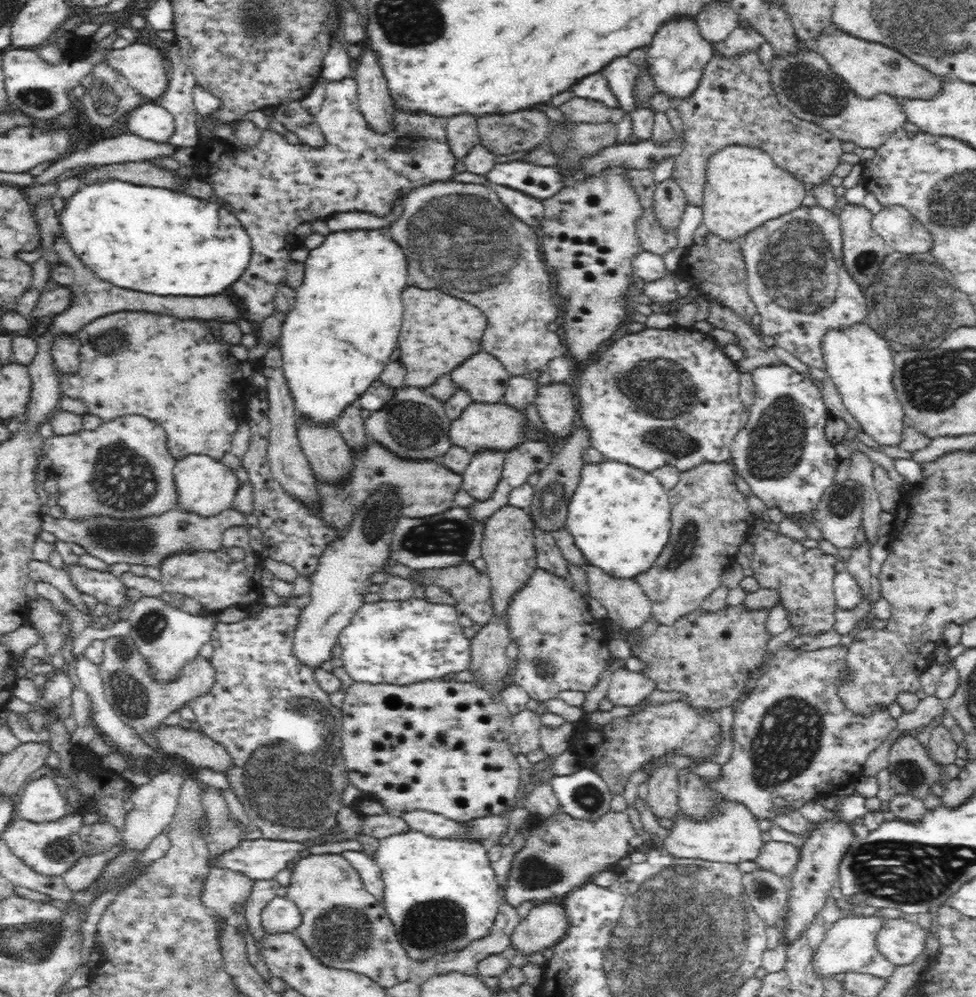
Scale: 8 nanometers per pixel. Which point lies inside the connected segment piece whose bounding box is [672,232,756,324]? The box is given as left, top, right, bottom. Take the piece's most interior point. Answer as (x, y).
(717, 268)

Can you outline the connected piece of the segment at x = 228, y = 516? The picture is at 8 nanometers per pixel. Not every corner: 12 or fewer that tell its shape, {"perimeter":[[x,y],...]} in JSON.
{"perimeter":[[237,509],[59,519],[42,529],[106,564],[160,568],[224,548]]}

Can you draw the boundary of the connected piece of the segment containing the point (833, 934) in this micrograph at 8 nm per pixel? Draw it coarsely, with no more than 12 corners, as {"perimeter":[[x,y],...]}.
{"perimeter":[[845,917],[815,942],[812,973],[888,978],[872,946],[886,918]]}

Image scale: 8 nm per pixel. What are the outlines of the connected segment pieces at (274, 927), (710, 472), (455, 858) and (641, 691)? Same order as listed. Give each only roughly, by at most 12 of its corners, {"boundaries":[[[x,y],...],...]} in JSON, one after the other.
{"boundaries":[[[274,897],[261,910],[265,932],[295,932],[303,916],[295,902]],[[730,462],[682,471],[634,579],[674,624],[722,585],[754,519]],[[471,832],[379,840],[408,957],[484,938],[503,891]],[[618,668],[607,697],[614,707],[643,704],[655,685],[639,672]]]}

